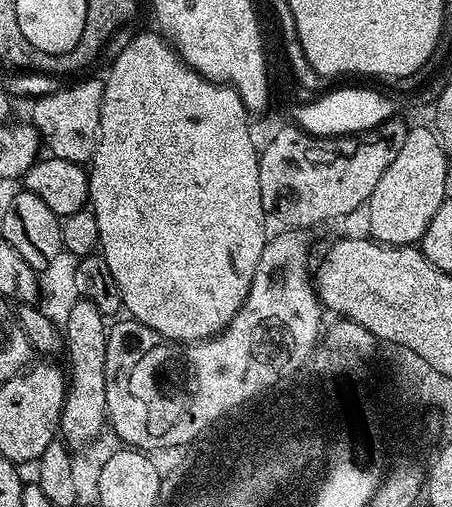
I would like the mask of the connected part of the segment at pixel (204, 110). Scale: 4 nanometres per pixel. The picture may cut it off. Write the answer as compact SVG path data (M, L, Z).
M153 32L138 33L117 54L108 76L103 77L104 97L100 136L96 139L96 149L87 169L90 210L98 218L102 255L106 266L110 266L110 274L114 274L114 282L118 282L118 290L122 294L127 315L139 324L145 324L150 330L162 334L168 340L181 342L209 340L211 336L224 331L225 326L234 318L234 314L238 314L242 302L246 302L250 282L254 282L254 270L258 270L258 258L262 258L262 250L266 243L266 235L264 236L266 213L258 186L260 153L258 144L252 141L252 132L248 129L250 113L244 107L242 98L235 88L224 82L208 80L201 72L194 71L163 35Z

